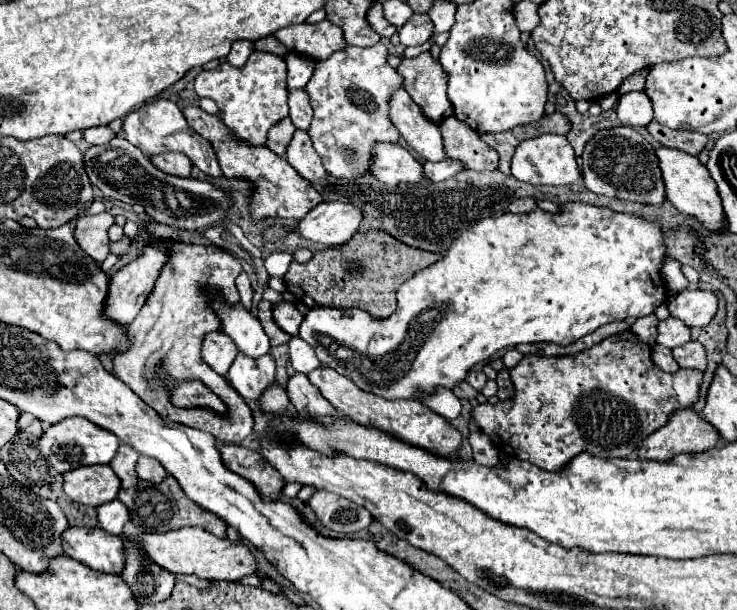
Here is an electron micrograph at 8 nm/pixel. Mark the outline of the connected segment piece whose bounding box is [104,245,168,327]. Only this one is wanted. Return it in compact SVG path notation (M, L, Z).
M150 245L150 247L144 247L142 255L136 257L132 263L118 269L110 277L110 283L108 283L108 295L104 301L104 317L108 317L110 321L116 321L122 327L128 327L134 321L134 317L138 315L144 301L148 299L148 293L152 291L152 285L156 283L156 273L158 273L160 265L164 265L164 261L168 261L166 257L168 257L166 249Z

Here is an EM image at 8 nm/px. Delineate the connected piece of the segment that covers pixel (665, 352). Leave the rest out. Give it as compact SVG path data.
M656 345L656 347L652 349L652 361L654 361L654 365L656 365L658 369L662 369L662 371L666 371L666 373L674 373L674 371L680 369L680 367L676 365L676 361L672 361L670 349L666 349L666 347L662 347L662 345Z

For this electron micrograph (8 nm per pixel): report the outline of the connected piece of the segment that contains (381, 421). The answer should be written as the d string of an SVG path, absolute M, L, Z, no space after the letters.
M318 367L318 369L310 371L308 379L338 409L340 415L346 415L346 417L350 417L352 421L356 421L360 425L374 427L382 433L390 433L392 437L396 437L404 443L416 445L420 449L426 449L434 455L438 455L438 457L454 457L458 453L458 449L462 447L462 435L444 417L440 417L438 413L434 413L432 409L428 409L424 403L420 403L416 399L388 401L384 397L364 393L362 389L352 385L352 381L348 381L348 377L336 373L330 367Z

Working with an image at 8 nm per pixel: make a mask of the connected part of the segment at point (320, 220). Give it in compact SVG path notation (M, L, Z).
M328 201L314 207L298 225L296 233L324 245L344 245L358 231L364 213L360 207L344 201Z

